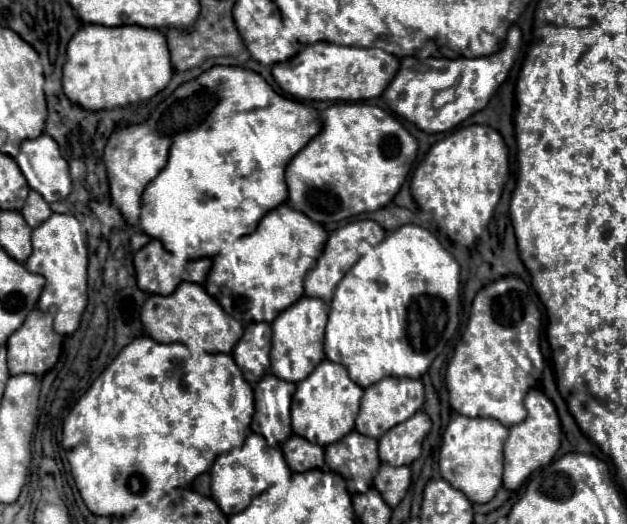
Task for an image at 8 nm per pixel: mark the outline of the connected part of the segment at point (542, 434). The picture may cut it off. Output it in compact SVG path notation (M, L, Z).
M531 389L525 395L525 409L527 409L527 417L509 429L509 437L503 449L505 451L505 471L503 471L502 482L503 487L511 491L521 489L523 483L529 479L529 475L537 467L551 463L551 459L555 457L559 449L559 441L561 441L561 423L559 423L555 405L541 389Z

